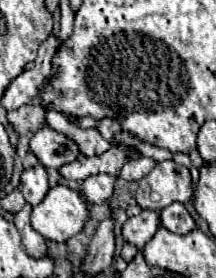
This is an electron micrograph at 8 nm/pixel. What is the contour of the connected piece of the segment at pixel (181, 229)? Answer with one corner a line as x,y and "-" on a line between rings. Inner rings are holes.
172,203
170,207
166,207
160,213
160,221
162,221
162,227
166,227
176,235
188,235
192,229
196,229
192,215
186,211
182,203

